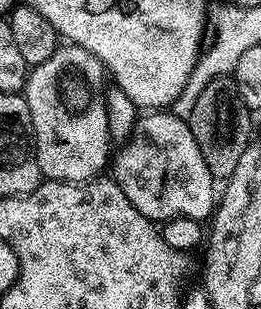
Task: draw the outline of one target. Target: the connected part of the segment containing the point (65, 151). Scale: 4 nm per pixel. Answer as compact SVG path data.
M69 42L63 43L58 47L52 54L52 58L48 58L48 62L40 62L29 69L24 95L28 102L28 110L30 111L32 126L34 127L34 149L38 155L38 165L40 166L42 175L46 180L66 180L70 184L81 184L87 180L95 179L95 177L101 173L98 171L105 166L106 159L110 156L110 147L112 147L110 127L108 126L108 110L106 109L106 96L108 93L106 80L108 84L108 71L105 65L102 64L100 58L96 58L91 52L84 50L78 44L72 44Z

